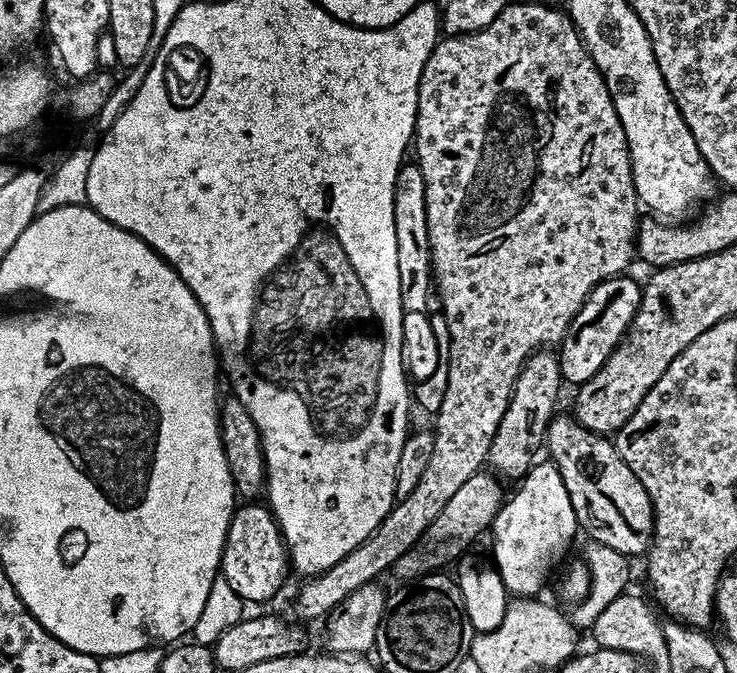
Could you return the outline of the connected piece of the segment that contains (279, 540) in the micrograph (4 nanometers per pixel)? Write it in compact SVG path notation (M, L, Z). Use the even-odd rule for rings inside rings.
M244 502L237 507L226 530L226 542L220 559L219 575L249 605L268 600L284 584L290 573L284 535L276 525L271 508L260 502ZM261 504L261 505L260 505Z

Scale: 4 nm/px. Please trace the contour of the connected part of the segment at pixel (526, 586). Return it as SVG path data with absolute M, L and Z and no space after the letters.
M551 460L533 463L529 471L519 483L520 488L501 505L498 514L492 520L490 537L492 536L492 562L499 571L503 584L511 595L520 598L532 598L540 594L552 568L563 561L562 556L567 552L579 524L574 506L570 503L570 496L562 481L561 472Z

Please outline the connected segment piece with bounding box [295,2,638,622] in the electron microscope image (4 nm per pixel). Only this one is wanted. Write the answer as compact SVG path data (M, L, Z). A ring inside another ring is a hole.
M505 3L504 9L486 26L477 32L468 32L465 36L449 36L441 39L430 54L426 66L422 70L422 78L418 86L418 110L416 111L416 130L414 133L415 163L419 165L422 178L425 179L426 226L429 230L429 254L431 271L434 273L435 291L440 291L439 307L446 318L446 326L450 330L450 366L446 378L446 394L442 398L442 406L434 413L434 455L426 465L426 471L418 486L410 490L404 500L393 503L392 510L386 518L371 532L363 544L358 545L342 562L330 566L330 570L320 572L316 576L305 579L300 593L296 596L296 616L300 622L327 617L333 608L358 586L373 583L383 572L387 573L406 550L410 550L422 538L426 526L438 518L442 506L450 502L450 497L464 485L466 478L485 467L490 450L490 442L494 442L494 434L498 430L498 422L502 422L502 414L506 414L508 400L514 390L514 382L520 373L520 367L527 362L533 352L545 346L559 345L564 339L566 330L578 314L582 302L590 294L590 290L598 282L608 280L611 276L627 273L628 263L634 260L634 241L638 227L638 201L636 187L632 177L632 163L628 153L626 134L622 130L622 122L618 122L618 110L614 110L614 102L610 98L610 90L602 78L596 63L590 58L588 49L584 47L580 33L572 25L567 11L547 8L544 4L512 4Z

